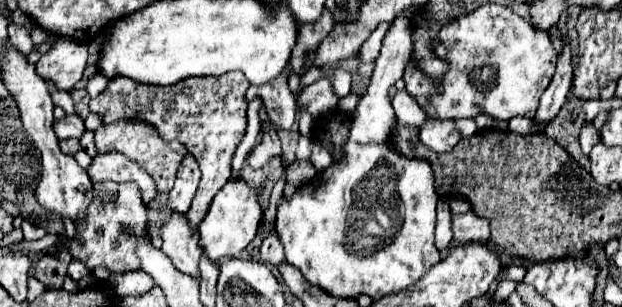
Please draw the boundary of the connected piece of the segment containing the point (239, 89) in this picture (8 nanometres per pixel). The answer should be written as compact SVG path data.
M231 71L221 77L185 79L183 83L175 83L175 87L139 87L137 83L131 83L131 79L111 79L105 91L91 99L89 109L101 117L103 125L121 119L137 119L153 125L163 141L177 139L187 147L203 173L191 211L187 213L189 227L197 229L205 219L215 193L231 179L231 157L247 131L247 87L247 77L239 71Z

